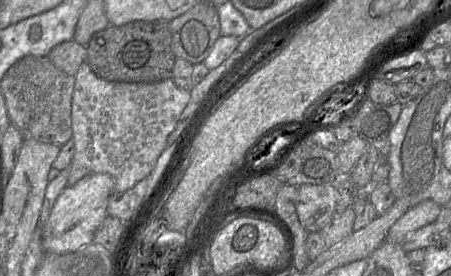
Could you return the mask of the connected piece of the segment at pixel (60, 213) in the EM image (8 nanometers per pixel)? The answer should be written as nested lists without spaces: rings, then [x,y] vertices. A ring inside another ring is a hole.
[[[88,173],[73,186],[66,186],[52,207],[43,227],[42,249],[45,254],[67,254],[93,242],[96,231],[107,217],[107,205],[115,181],[106,173]]]

